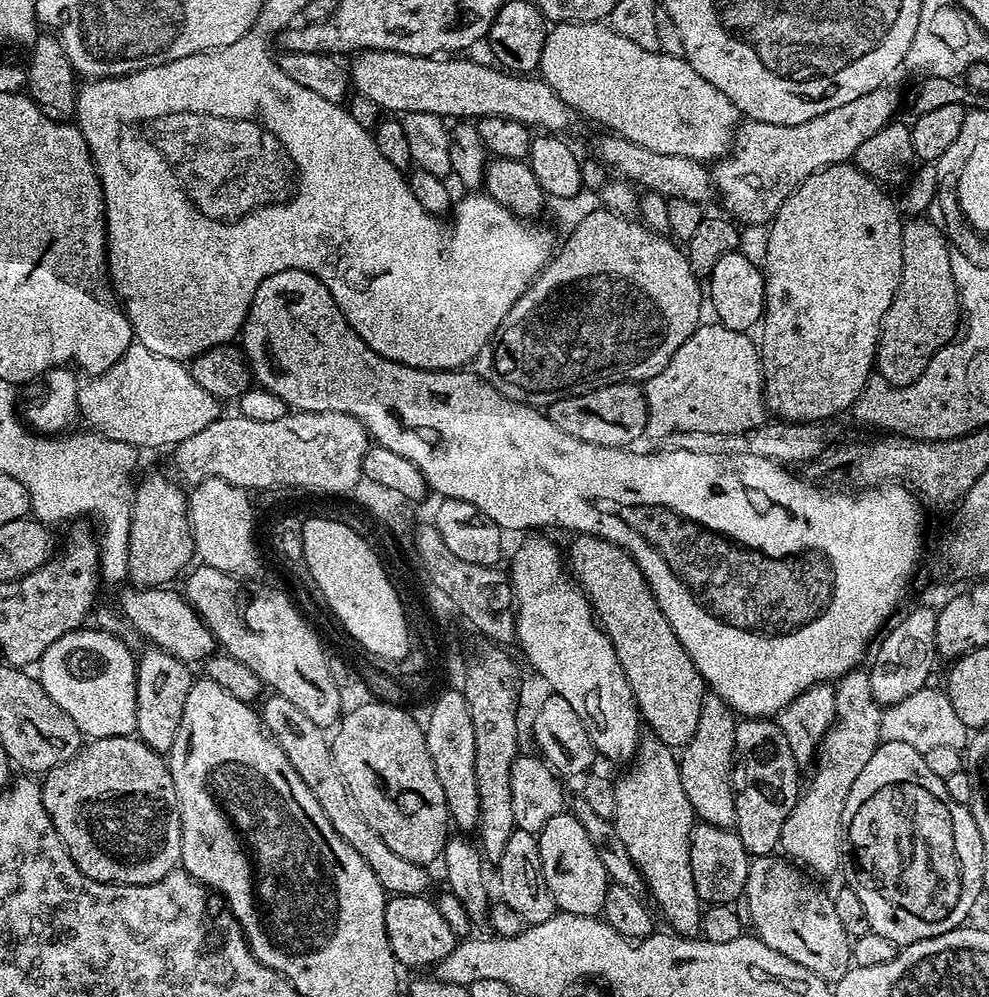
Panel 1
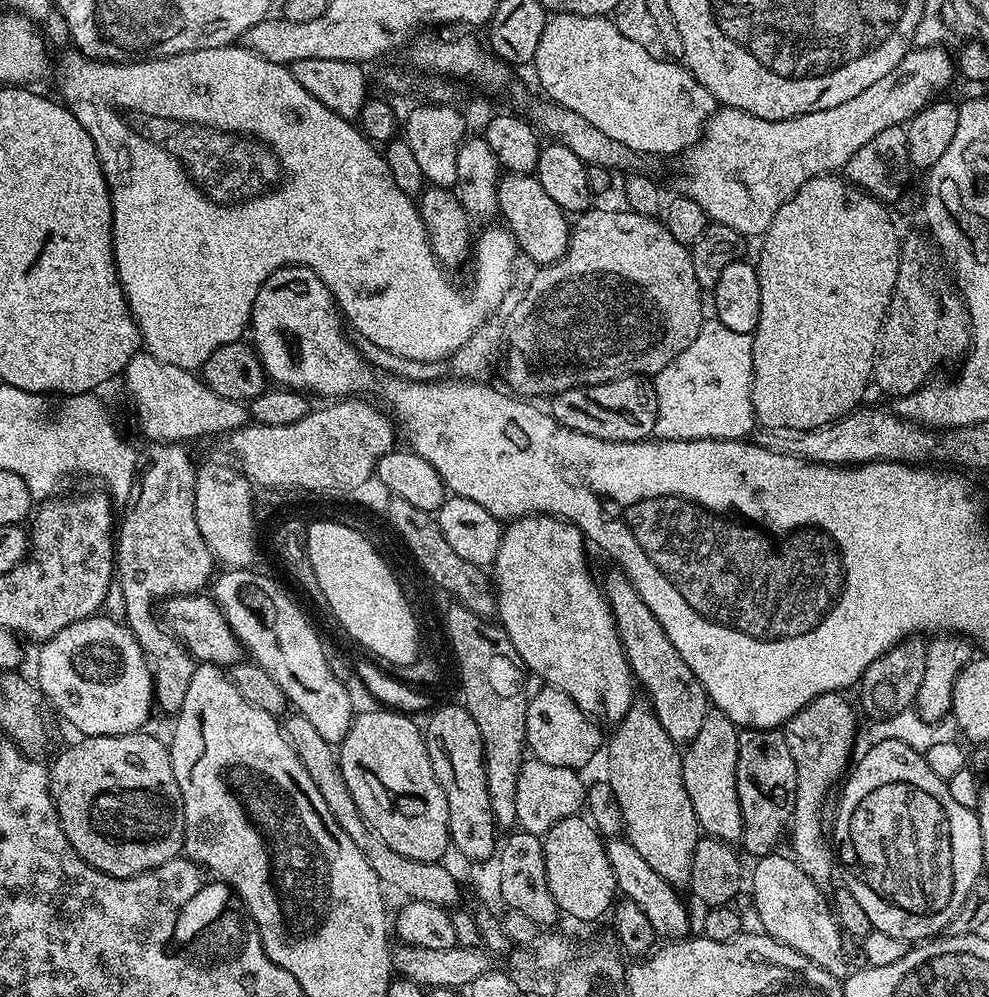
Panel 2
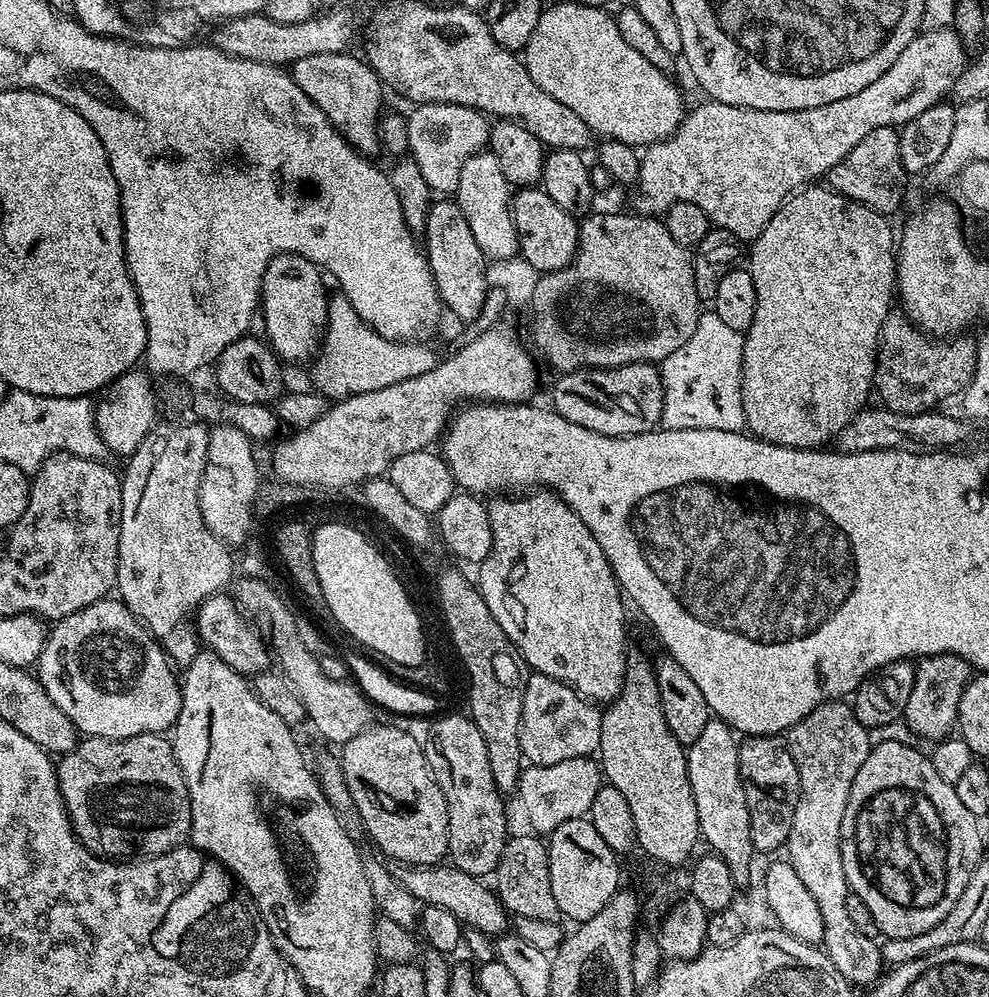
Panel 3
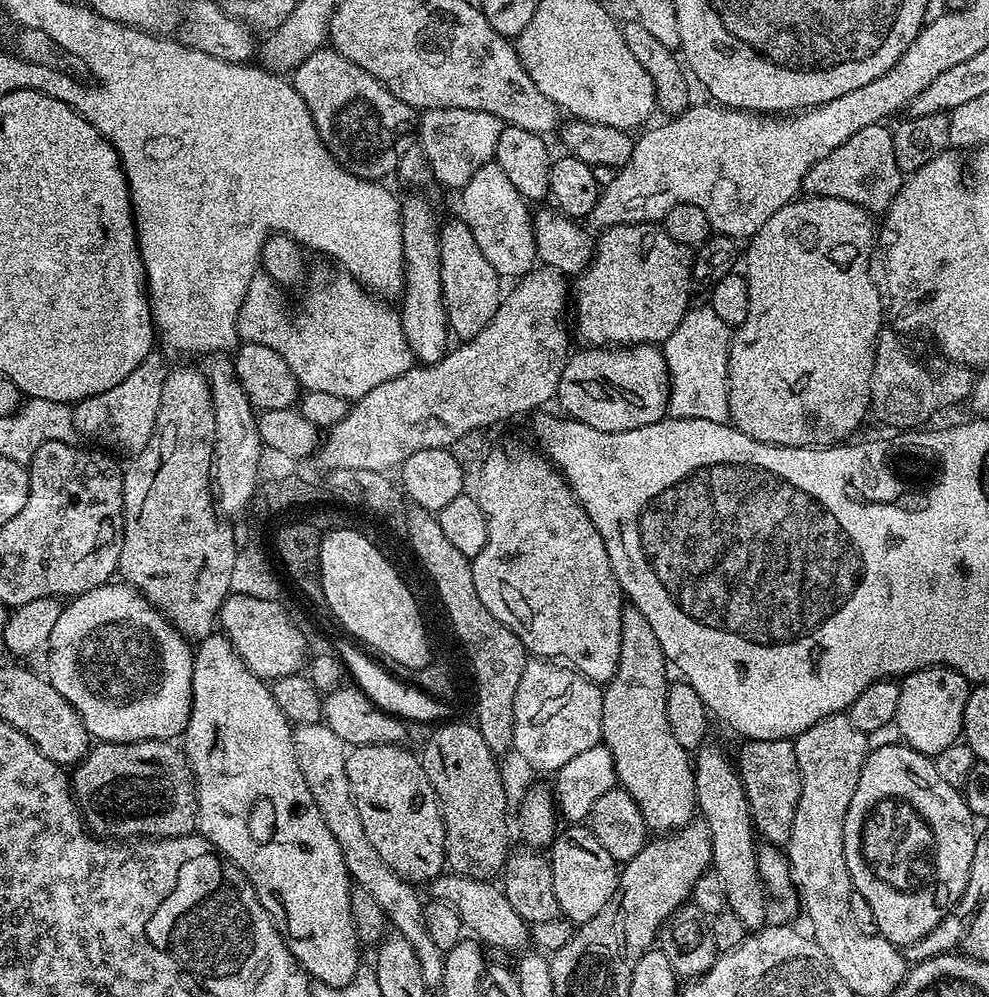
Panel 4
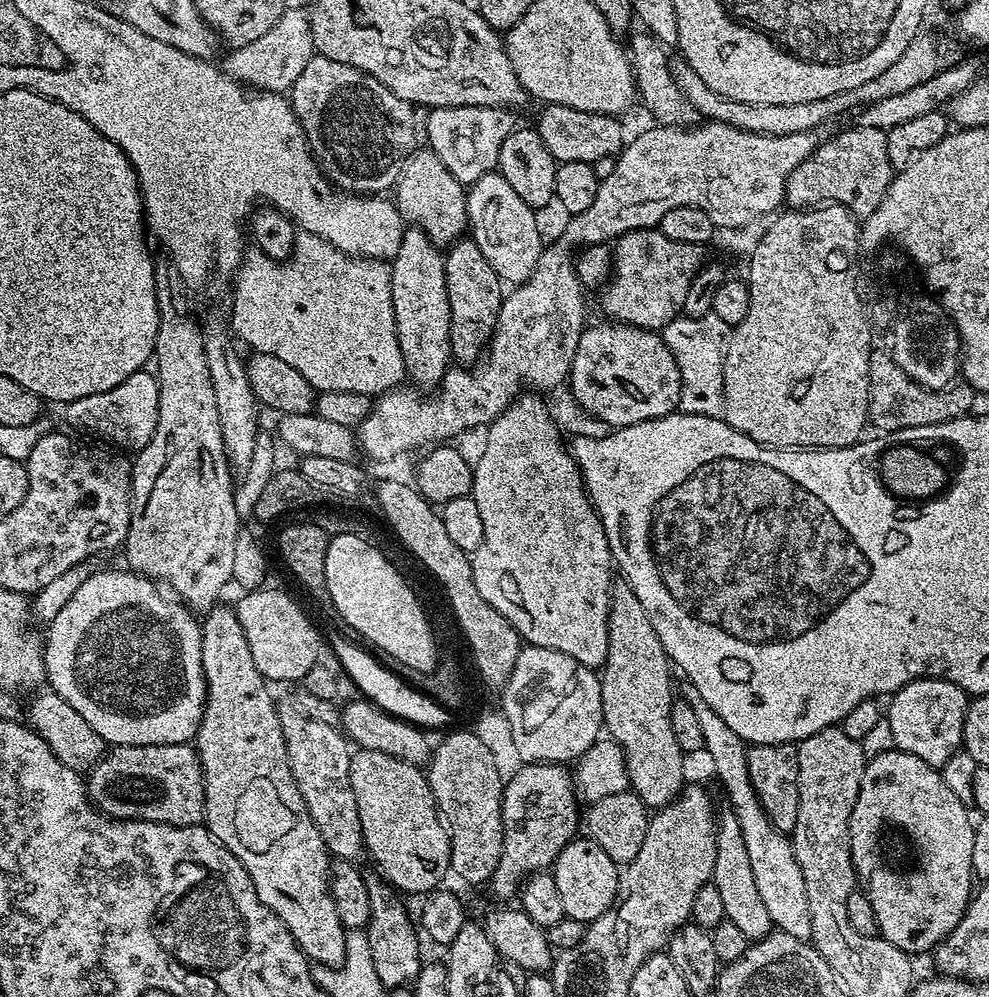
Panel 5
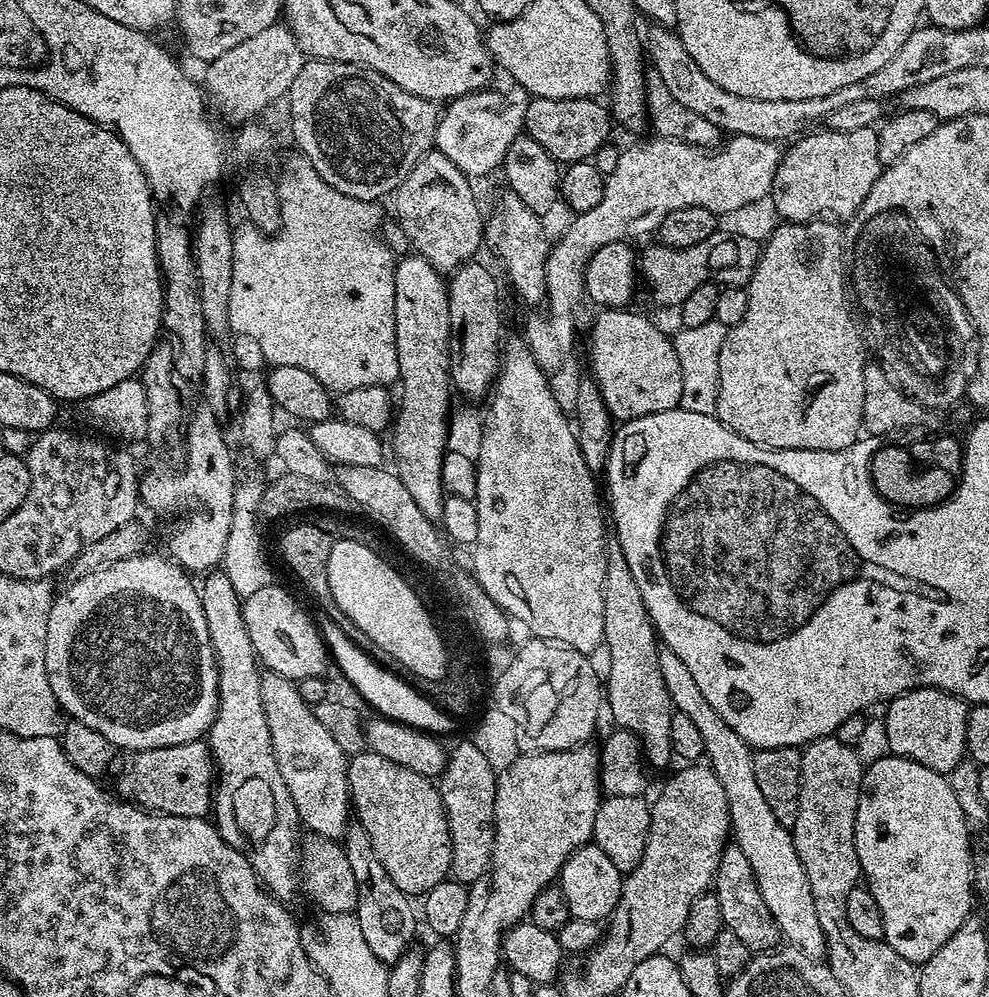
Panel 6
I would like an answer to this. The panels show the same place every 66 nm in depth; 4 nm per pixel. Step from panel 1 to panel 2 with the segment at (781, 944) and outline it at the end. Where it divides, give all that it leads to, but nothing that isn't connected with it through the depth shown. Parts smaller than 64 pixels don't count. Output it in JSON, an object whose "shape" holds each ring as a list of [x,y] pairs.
{"shape":[[[775,852],[755,861],[750,893],[762,920],[763,931],[781,944],[798,950],[804,957],[817,962],[836,979],[845,979],[850,972],[844,954],[844,935],[836,921],[831,903],[819,889],[819,883],[802,871],[793,857]]]}

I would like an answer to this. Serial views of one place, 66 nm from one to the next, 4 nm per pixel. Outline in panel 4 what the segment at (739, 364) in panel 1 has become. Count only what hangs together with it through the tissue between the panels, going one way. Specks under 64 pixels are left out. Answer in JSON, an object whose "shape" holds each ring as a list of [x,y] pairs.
{"shape":[[[711,305],[691,307],[668,339],[662,351],[667,360],[671,394],[669,415],[673,419],[702,418],[725,423],[729,417],[728,360],[732,330]]]}

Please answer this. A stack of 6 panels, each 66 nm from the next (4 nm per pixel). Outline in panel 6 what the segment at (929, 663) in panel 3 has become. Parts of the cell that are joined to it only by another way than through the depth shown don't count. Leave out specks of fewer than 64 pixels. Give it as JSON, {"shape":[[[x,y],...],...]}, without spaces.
{"shape":[[[916,688],[912,692],[904,692],[887,701],[888,713],[882,716],[886,726],[886,738],[890,738],[890,753],[902,758],[910,758],[922,766],[935,772],[949,774],[965,759],[968,746],[968,713],[969,705],[961,697],[944,692],[941,688]]]}

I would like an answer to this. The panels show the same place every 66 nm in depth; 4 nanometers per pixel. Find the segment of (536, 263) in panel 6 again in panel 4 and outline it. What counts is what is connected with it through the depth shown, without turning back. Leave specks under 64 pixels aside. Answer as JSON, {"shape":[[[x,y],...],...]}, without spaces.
{"shape":[[[490,163],[474,170],[474,178],[466,182],[459,193],[462,219],[470,226],[470,234],[478,242],[482,254],[486,254],[486,262],[496,268],[501,278],[519,278],[528,275],[537,263],[536,243],[532,230],[533,213],[528,212],[529,201],[525,200],[510,178],[502,171],[502,166]]]}

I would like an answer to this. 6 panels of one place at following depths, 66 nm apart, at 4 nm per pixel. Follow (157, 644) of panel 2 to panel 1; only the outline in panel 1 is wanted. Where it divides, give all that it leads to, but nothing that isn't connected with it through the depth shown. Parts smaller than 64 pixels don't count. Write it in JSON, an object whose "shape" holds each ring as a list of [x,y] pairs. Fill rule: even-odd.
{"shape":[[[156,472],[153,476],[146,477],[134,490],[128,580],[138,588],[171,585],[173,583],[171,580],[175,576],[183,577],[189,571],[193,563],[191,560],[196,556],[192,527],[188,521],[185,489],[171,475],[169,476]],[[155,646],[145,647],[136,661],[136,730],[135,735],[155,752],[167,754],[174,746],[182,710],[186,710],[186,694],[190,694],[194,675],[187,663]]]}

